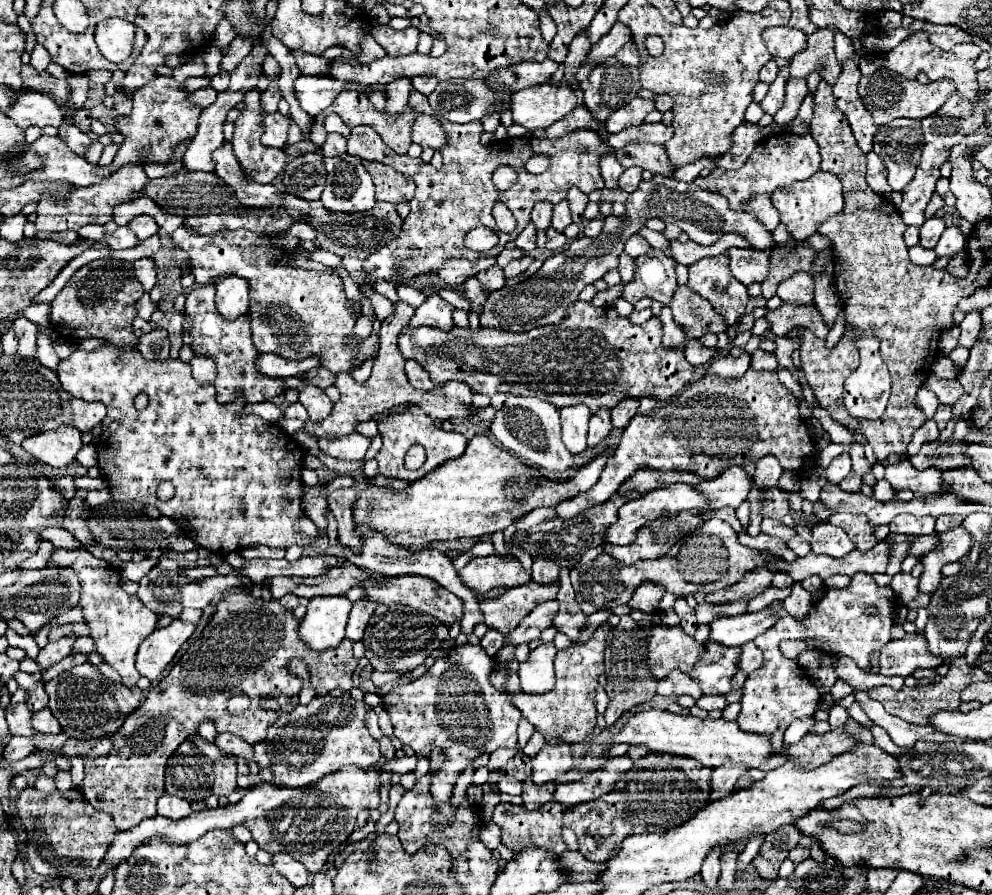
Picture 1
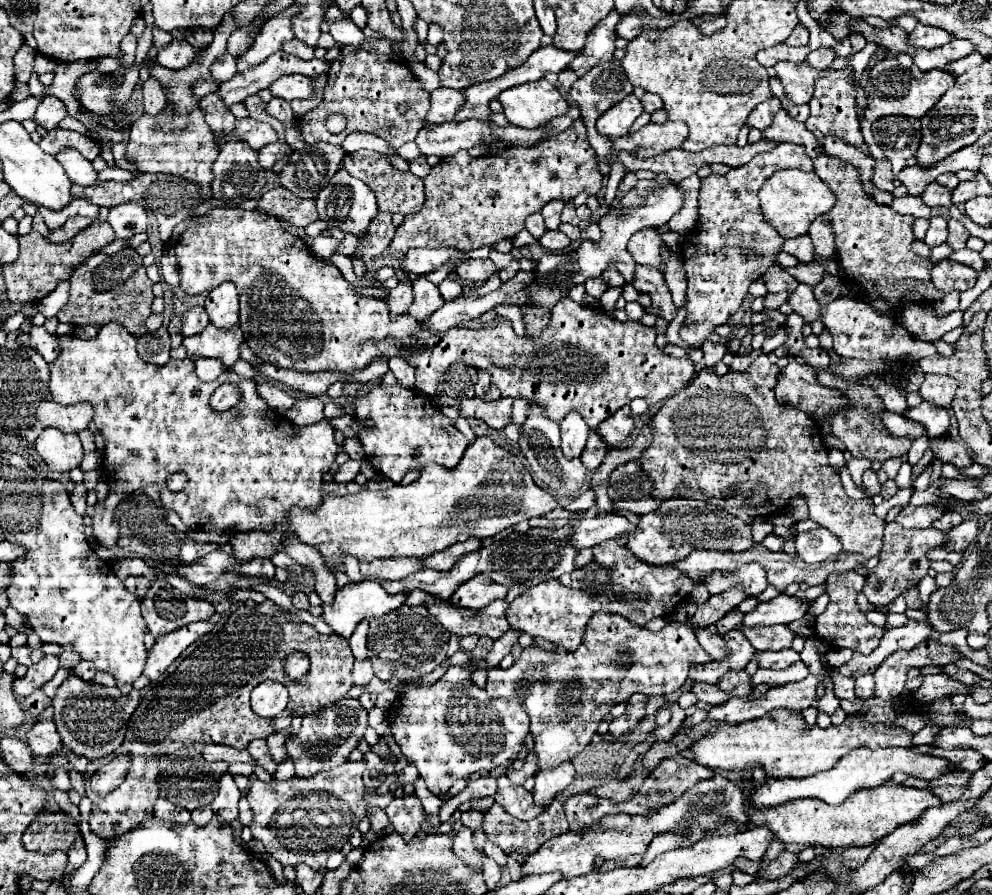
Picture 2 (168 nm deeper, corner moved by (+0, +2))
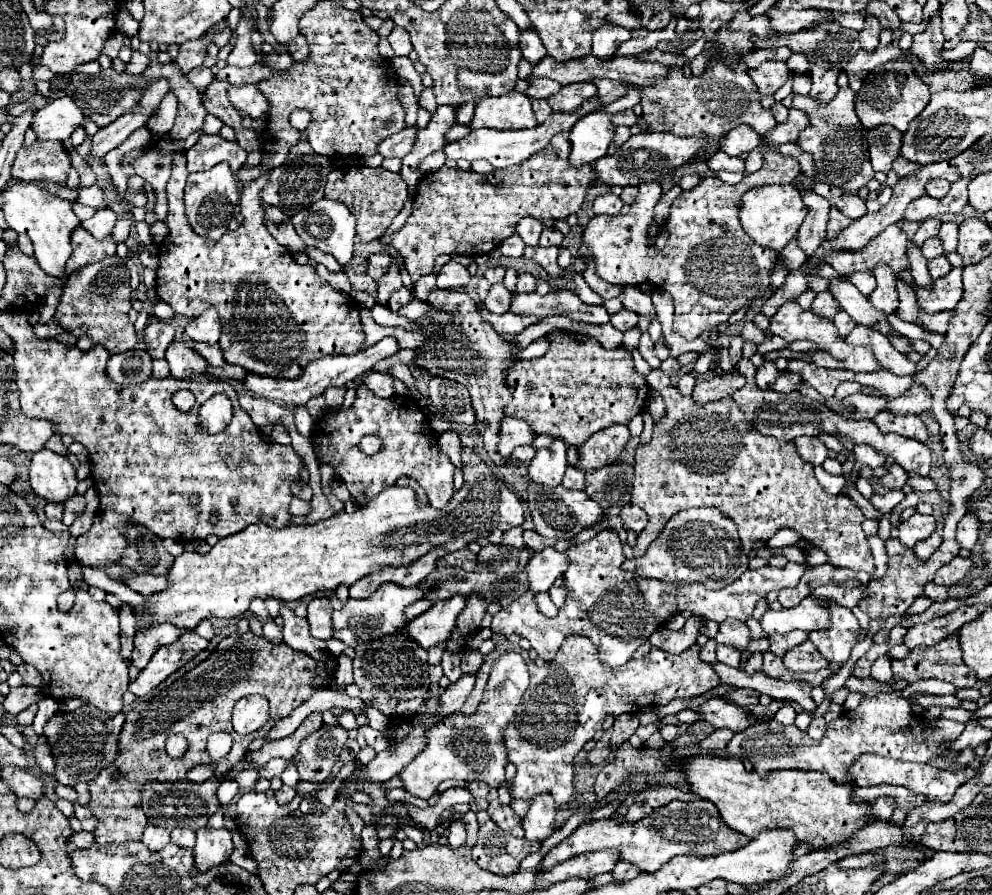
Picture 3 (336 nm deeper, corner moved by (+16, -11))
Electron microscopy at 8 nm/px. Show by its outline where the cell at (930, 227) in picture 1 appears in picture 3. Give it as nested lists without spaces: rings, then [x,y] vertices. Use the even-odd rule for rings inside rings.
[[[928,237],[924,241],[924,245],[922,245],[922,255],[926,259],[934,259],[934,257],[942,255],[942,243],[940,243],[940,239],[938,237]]]

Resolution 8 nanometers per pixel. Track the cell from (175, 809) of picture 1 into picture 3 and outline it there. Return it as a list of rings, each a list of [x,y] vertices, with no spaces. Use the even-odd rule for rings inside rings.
[[[146,825],[144,835],[142,835],[142,843],[144,843],[148,849],[152,849],[152,851],[162,849],[164,845],[170,843],[170,833],[168,833],[166,829],[156,827],[156,825]]]

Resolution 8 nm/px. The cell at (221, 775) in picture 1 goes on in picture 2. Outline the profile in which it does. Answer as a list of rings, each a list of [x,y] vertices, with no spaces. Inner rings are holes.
[[[224,774],[218,784],[220,784],[220,790],[210,806],[212,806],[212,812],[216,814],[216,818],[222,826],[232,826],[238,820],[240,790],[236,788],[230,774]]]

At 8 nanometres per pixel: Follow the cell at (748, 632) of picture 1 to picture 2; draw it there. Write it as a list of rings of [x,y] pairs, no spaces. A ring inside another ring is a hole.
[[[778,594],[770,602],[758,604],[752,612],[748,612],[744,616],[744,626],[752,628],[758,624],[764,624],[764,626],[790,624],[794,620],[800,620],[808,612],[810,604],[812,604],[810,600],[800,600],[788,594]]]

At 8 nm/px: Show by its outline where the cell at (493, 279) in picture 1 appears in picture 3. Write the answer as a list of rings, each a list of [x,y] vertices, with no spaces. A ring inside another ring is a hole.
[[[450,261],[436,275],[436,285],[440,289],[460,289],[460,287],[466,287],[470,283],[470,279],[472,279],[472,275],[468,273],[466,267]]]

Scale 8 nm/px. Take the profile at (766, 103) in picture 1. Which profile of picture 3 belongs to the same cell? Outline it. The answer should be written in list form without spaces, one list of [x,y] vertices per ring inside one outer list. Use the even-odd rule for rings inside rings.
[[[738,125],[724,137],[720,151],[724,151],[726,155],[740,155],[752,151],[756,145],[760,145],[760,141],[762,137],[750,125]]]

